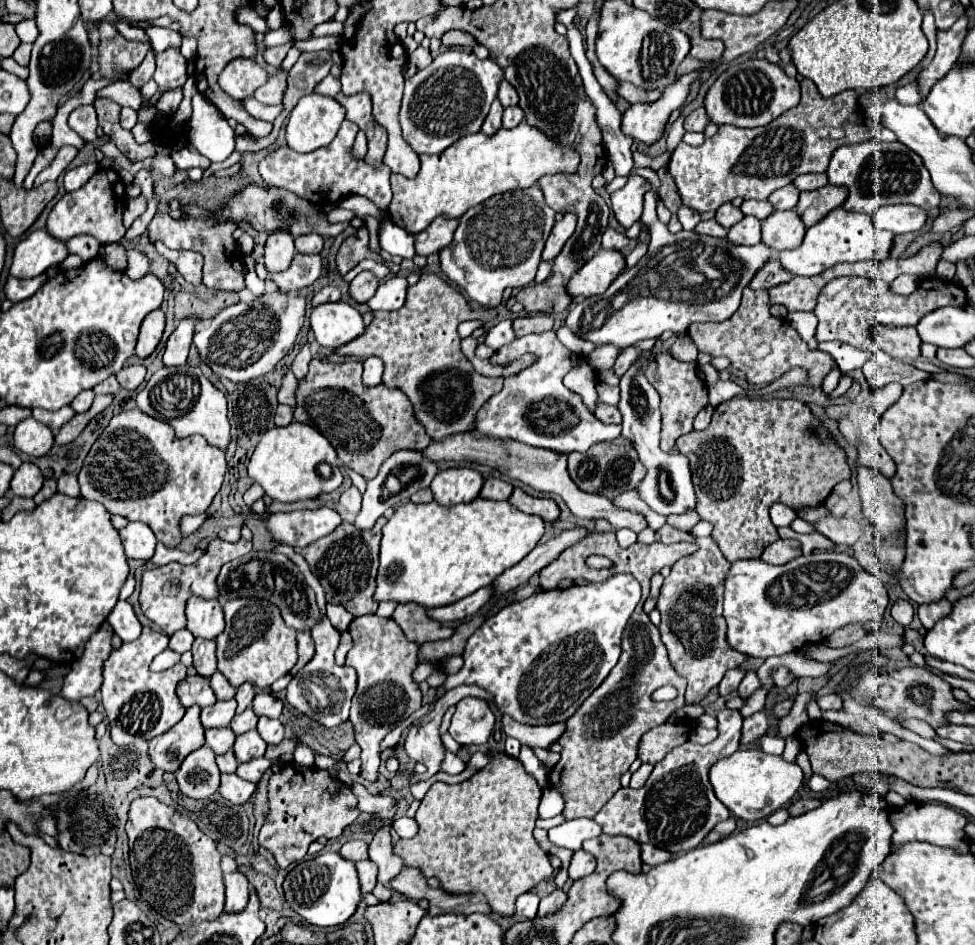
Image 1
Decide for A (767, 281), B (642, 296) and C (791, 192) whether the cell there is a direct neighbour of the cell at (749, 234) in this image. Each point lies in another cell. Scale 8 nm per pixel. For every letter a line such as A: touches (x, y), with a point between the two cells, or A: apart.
A: apart
B: touches (741, 244)
C: apart

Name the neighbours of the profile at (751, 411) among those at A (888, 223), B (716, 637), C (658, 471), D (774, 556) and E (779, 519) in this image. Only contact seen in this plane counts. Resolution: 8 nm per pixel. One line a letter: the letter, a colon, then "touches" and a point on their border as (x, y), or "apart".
A: apart
B: touches (719, 548)
C: touches (691, 477)
D: touches (766, 546)
E: touches (784, 505)

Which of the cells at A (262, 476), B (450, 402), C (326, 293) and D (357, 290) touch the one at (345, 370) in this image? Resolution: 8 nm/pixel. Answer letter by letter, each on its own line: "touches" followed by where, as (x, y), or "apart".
A: touches (324, 437)
B: touches (412, 407)
C: apart
D: apart

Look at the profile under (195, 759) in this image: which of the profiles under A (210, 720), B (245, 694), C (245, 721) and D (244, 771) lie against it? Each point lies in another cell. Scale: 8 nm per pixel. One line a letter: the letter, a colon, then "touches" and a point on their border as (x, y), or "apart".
A: apart
B: apart
C: apart
D: apart

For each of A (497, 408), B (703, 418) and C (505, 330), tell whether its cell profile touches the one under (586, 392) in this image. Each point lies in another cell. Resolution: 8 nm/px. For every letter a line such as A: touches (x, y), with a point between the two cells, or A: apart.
A: touches (572, 389)
B: apart
C: apart

